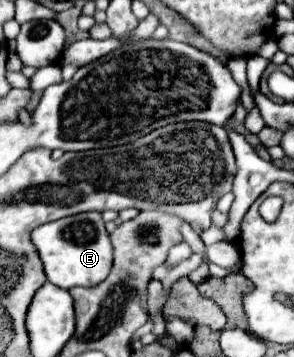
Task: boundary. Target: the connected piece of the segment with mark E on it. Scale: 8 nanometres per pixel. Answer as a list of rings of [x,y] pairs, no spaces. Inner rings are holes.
[[[82,212],[42,224],[32,232],[32,242],[44,262],[48,282],[66,290],[74,286],[96,286],[112,268],[112,244],[100,212]]]

